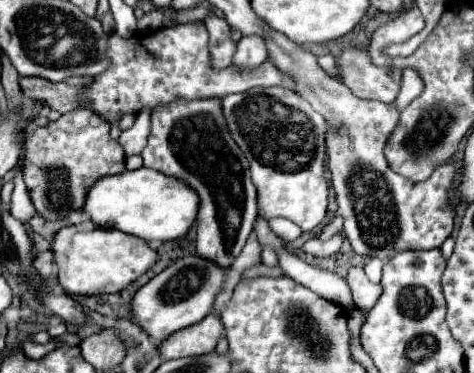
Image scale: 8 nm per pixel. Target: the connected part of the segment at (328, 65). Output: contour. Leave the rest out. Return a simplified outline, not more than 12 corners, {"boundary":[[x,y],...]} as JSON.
{"boundary":[[334,56],[318,57],[319,65],[333,78],[338,77]]}

